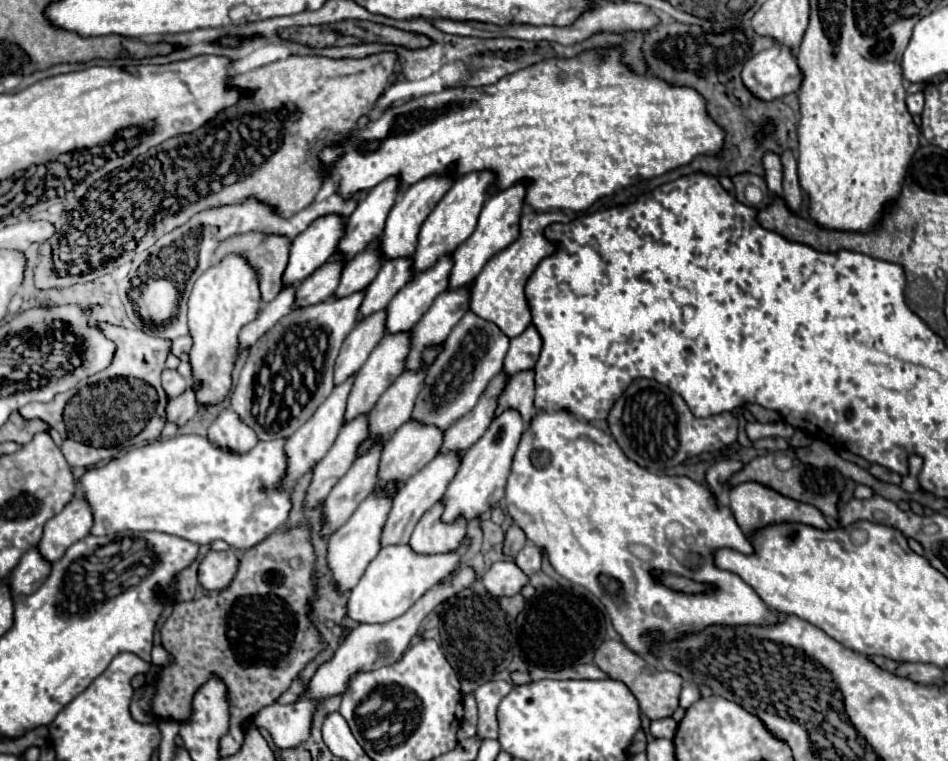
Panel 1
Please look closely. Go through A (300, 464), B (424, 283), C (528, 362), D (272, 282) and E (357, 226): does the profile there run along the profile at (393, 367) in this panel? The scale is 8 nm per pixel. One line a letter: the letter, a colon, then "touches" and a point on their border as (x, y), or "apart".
A: touches (347, 400)
B: touches (397, 332)
C: apart
D: apart
E: apart

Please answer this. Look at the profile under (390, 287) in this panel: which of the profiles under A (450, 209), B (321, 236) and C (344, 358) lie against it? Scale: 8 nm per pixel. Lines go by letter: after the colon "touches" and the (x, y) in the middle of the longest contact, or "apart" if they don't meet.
A: touches (411, 265)
B: apart
C: touches (372, 313)

